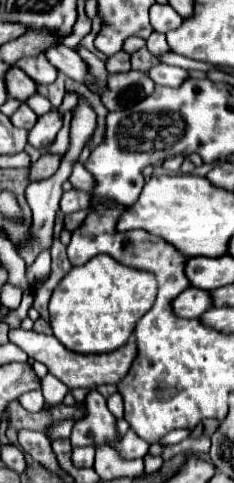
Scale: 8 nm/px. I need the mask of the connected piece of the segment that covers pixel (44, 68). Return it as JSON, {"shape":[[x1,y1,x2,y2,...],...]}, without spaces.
{"shape":[[44,54,34,56,34,58,20,58,16,62,16,66,22,68,38,84,50,84,56,80,56,74,58,74,58,70,48,62,48,58]]}

